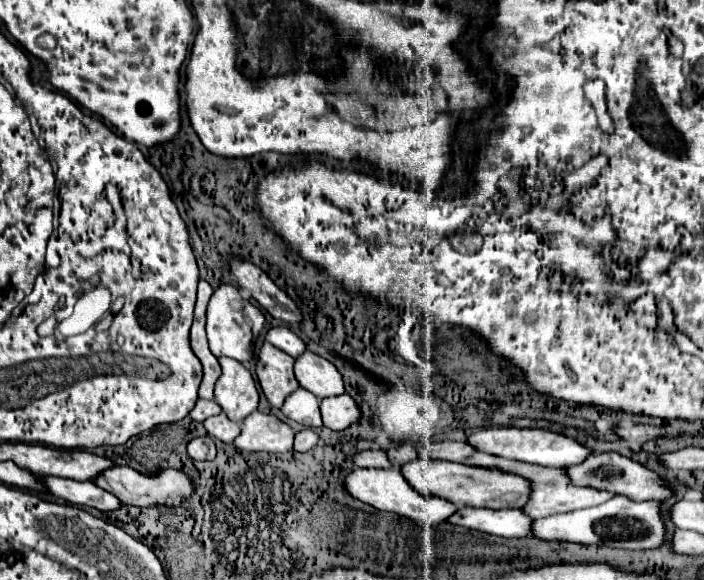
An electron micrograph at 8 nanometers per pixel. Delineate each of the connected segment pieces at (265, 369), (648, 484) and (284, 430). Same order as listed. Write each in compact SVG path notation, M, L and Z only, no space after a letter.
M263 342L257 366L259 366L259 384L265 394L265 398L271 402L271 406L281 408L285 398L299 388L299 382L293 374L293 358L285 354L283 350L275 348L269 342Z
M615 452L593 454L587 460L583 460L583 464L575 464L571 468L565 468L565 472L571 474L571 482L579 484L581 488L587 486L587 488L611 492L617 496L627 496L631 500L657 500L657 502L661 502L663 498L671 496L671 490L655 472L651 472L645 466L641 466L639 462L633 462L631 458L625 458Z
M255 410L241 422L241 434L233 440L235 448L245 452L289 452L295 432L273 414Z

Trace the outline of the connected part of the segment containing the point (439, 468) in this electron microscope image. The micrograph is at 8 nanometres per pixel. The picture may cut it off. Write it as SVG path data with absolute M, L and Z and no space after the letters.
M411 460L401 468L403 478L423 496L437 496L453 502L455 506L481 506L481 508L523 508L529 498L529 484L521 476L475 468L445 460Z

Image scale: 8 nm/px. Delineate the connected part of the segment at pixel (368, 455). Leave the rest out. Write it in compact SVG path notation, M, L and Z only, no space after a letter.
M363 450L353 456L353 464L361 468L391 468L391 462L379 450Z

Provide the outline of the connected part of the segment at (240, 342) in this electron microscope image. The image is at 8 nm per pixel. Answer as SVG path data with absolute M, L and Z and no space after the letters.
M221 284L207 308L207 340L209 340L209 350L219 358L219 356L229 356L239 362L247 362L253 356L253 340L261 334L265 324L263 312L253 306L249 300L245 300L239 290L231 284Z

